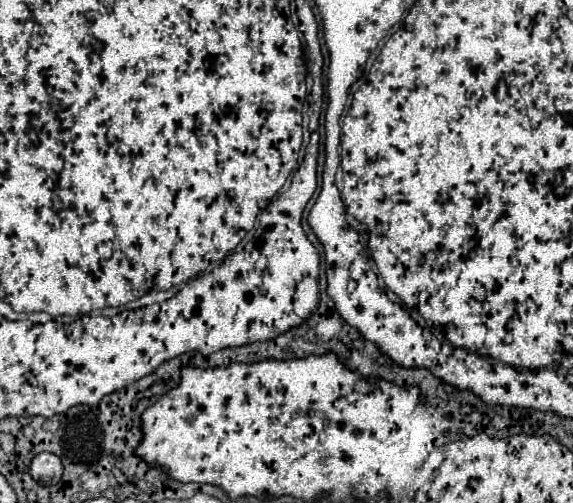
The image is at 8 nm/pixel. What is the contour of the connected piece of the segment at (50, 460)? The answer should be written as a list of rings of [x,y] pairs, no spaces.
[[[39,453],[31,465],[29,465],[29,475],[39,483],[39,485],[55,485],[61,479],[61,461],[53,453]]]

